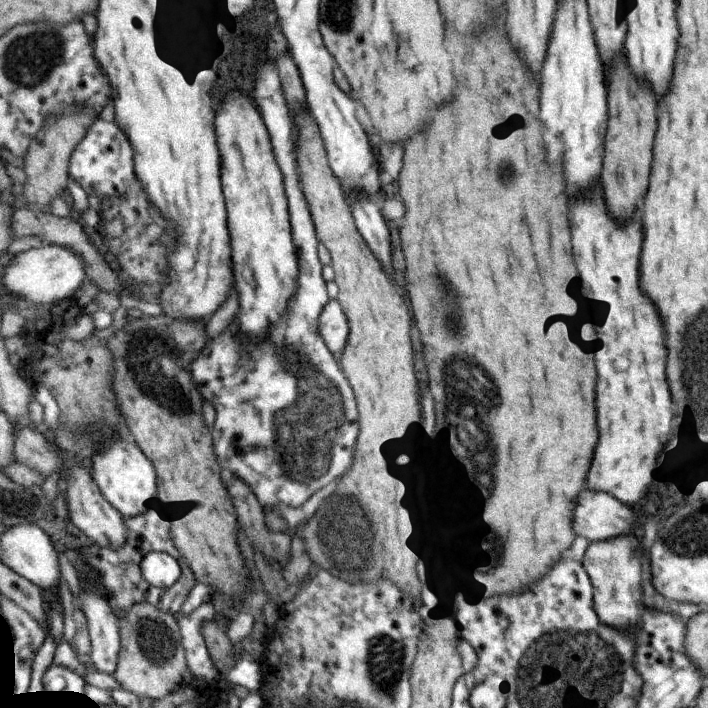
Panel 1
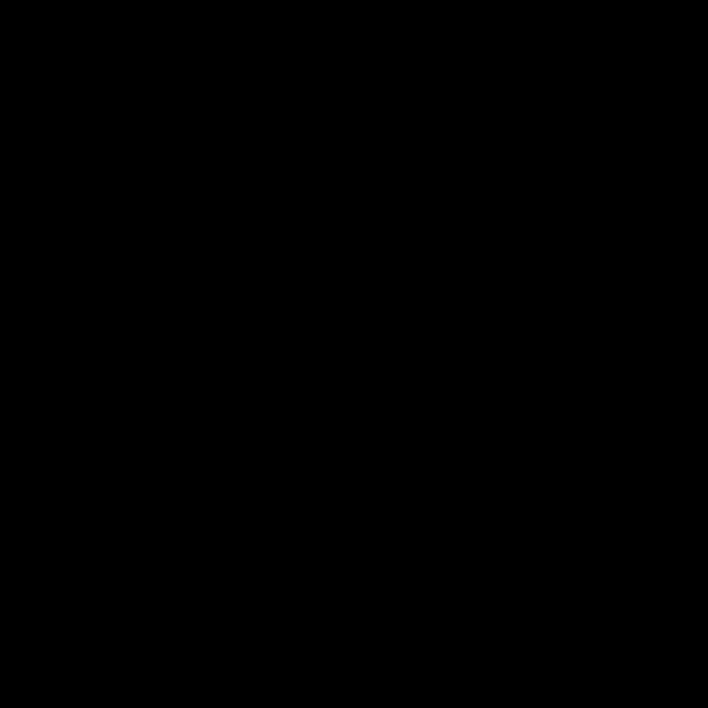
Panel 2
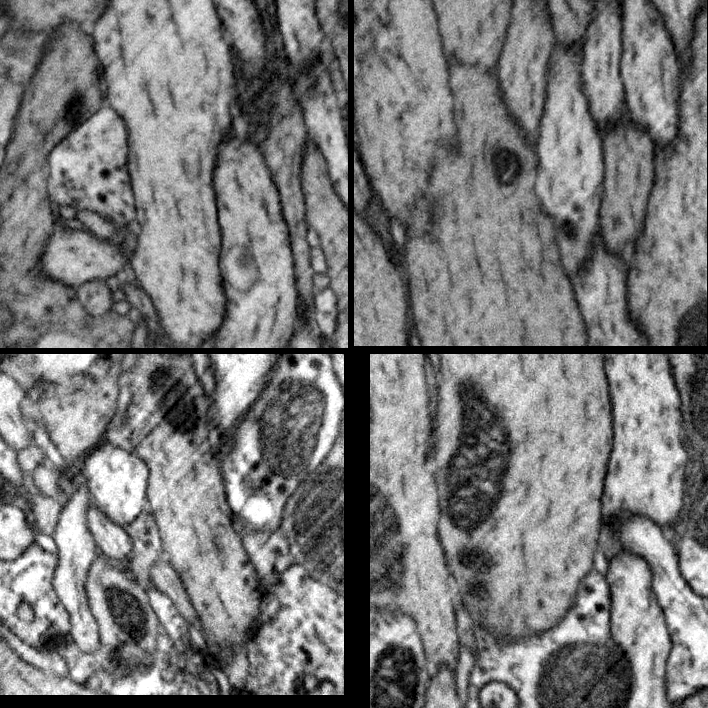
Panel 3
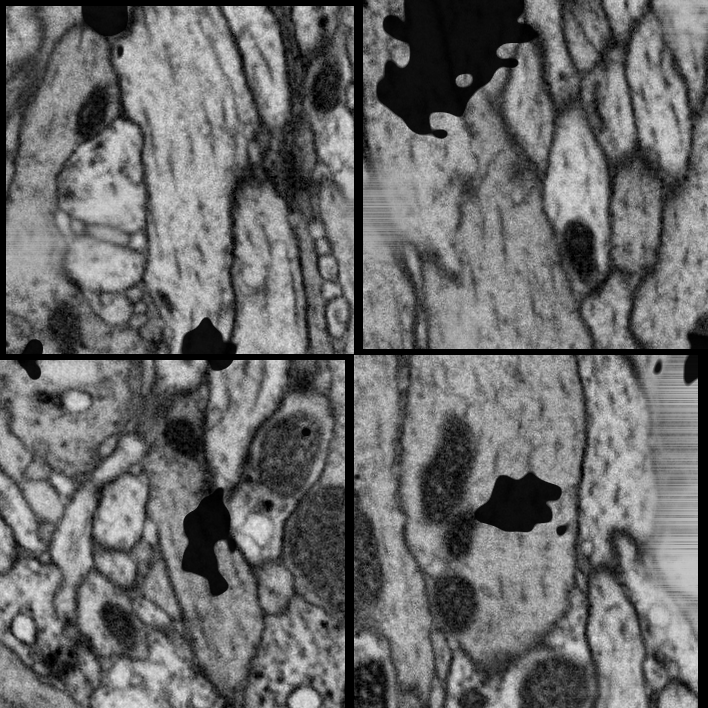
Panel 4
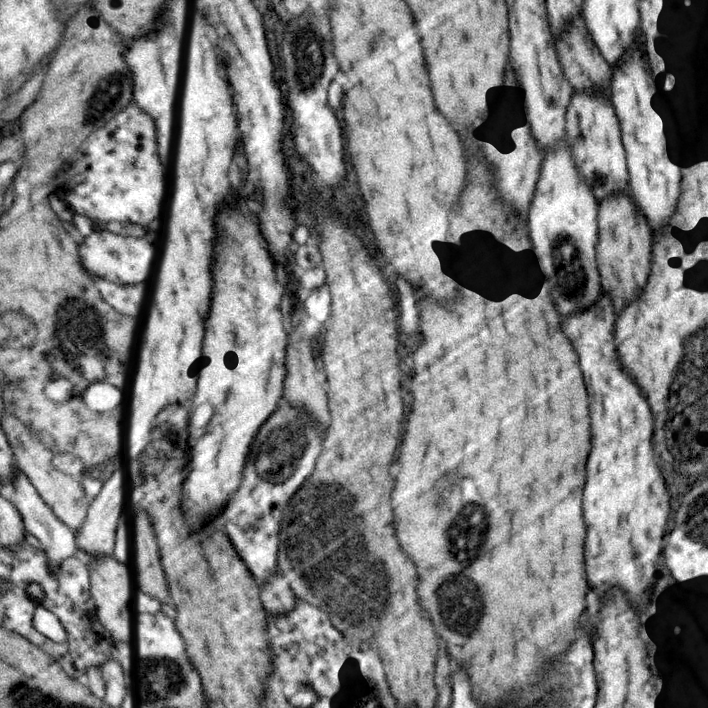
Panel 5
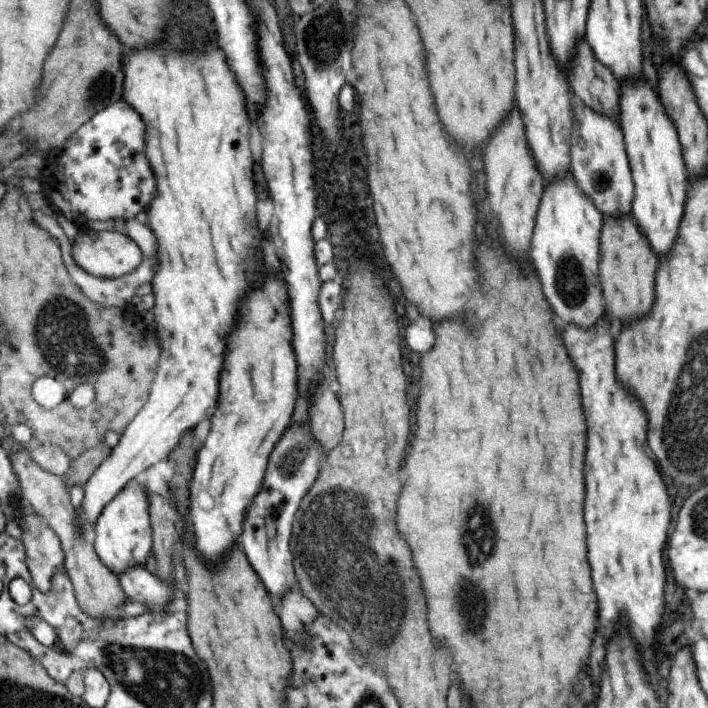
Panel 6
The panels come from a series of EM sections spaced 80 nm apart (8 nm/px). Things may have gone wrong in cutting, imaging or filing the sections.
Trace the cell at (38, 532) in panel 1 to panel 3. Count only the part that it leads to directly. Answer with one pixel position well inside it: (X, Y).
(4, 533)

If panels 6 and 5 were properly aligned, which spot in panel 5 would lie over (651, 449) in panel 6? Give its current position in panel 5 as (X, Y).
(649, 449)

